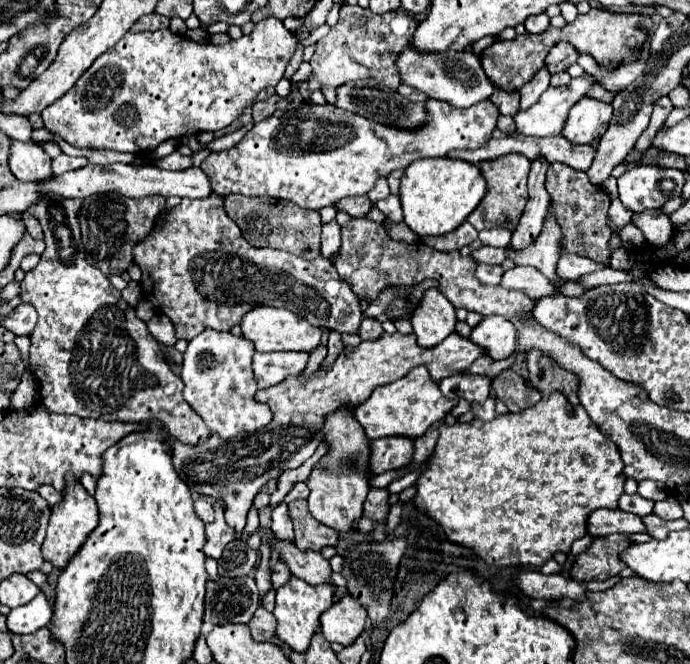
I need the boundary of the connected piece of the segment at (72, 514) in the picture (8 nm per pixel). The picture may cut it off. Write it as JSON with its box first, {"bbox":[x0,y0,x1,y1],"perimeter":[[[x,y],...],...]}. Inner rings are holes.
{"bbox":[43,475,97,569],"perimeter":[[[71,475],[67,477],[67,489],[63,493],[63,501],[51,509],[51,519],[47,527],[47,537],[43,541],[43,559],[49,561],[57,569],[65,569],[71,557],[81,549],[85,539],[91,535],[91,531],[97,527],[97,503],[95,499],[83,489],[79,481],[75,481]]]}

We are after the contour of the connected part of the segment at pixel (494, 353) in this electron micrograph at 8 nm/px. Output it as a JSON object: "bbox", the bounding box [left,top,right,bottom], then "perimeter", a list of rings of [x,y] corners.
{"bbox":[469,317,515,361],"perimeter":[[[485,317],[469,337],[475,345],[479,345],[485,355],[493,361],[507,359],[515,353],[515,327],[505,317]]]}

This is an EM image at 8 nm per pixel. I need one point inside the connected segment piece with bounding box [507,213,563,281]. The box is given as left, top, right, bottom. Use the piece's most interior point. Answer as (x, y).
(543, 254)

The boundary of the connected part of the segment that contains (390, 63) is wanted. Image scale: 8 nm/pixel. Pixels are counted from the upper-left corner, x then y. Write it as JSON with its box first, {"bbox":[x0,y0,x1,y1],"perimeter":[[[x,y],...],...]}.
{"bbox":[253,5,419,123],"perimeter":[[[343,5],[339,9],[339,21],[337,25],[331,27],[327,37],[319,39],[315,45],[315,53],[311,57],[311,67],[313,67],[313,79],[307,83],[293,83],[291,95],[287,99],[283,97],[269,97],[265,101],[259,101],[253,105],[253,119],[255,123],[261,121],[261,117],[271,115],[275,111],[285,111],[285,109],[297,109],[305,103],[309,103],[309,91],[319,89],[319,87],[339,87],[349,81],[357,79],[377,79],[379,83],[387,85],[389,89],[397,89],[401,85],[399,69],[395,65],[399,53],[409,45],[411,33],[415,33],[419,21],[405,13],[401,9],[401,17],[397,11],[385,13],[385,15],[375,15],[369,9],[361,9],[359,5]]]}

